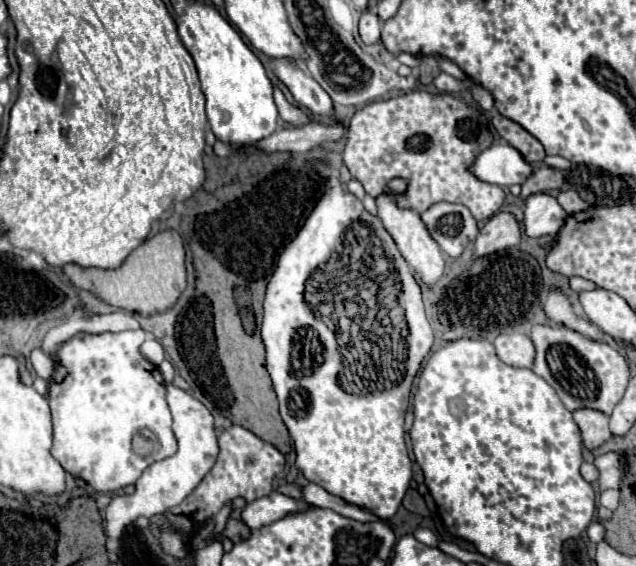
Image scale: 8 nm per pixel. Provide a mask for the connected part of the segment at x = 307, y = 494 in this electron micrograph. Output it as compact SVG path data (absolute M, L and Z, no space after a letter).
M307 483L307 485L303 487L303 497L305 497L307 503L311 503L311 505L315 505L315 507L331 509L331 511L343 515L343 517L349 517L349 519L355 519L355 521L361 521L361 523L383 521L383 519L379 519L375 513L371 513L371 511L367 511L367 509L359 509L357 505L347 503L345 499L327 493L323 487L319 487L319 485L315 485L315 483Z

